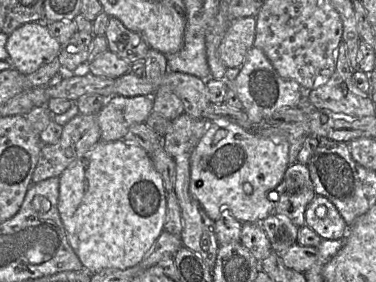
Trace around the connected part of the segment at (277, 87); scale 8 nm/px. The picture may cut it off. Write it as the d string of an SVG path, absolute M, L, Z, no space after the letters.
M255 46L248 51L237 78L229 82L229 89L236 92L253 125L262 124L281 109L297 107L301 99L301 85L295 80L282 78L263 50Z

